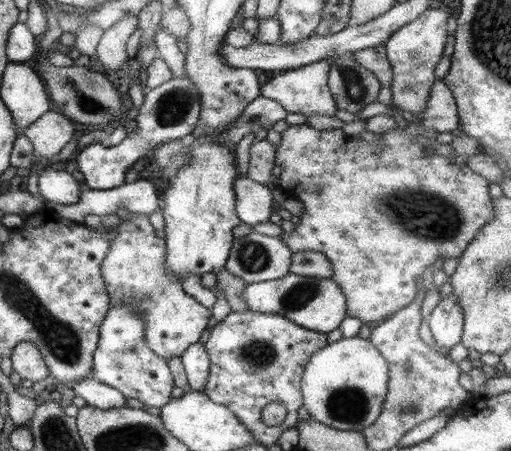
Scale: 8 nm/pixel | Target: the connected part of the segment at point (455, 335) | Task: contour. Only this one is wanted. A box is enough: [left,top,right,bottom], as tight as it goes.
[427,293,463,351]

